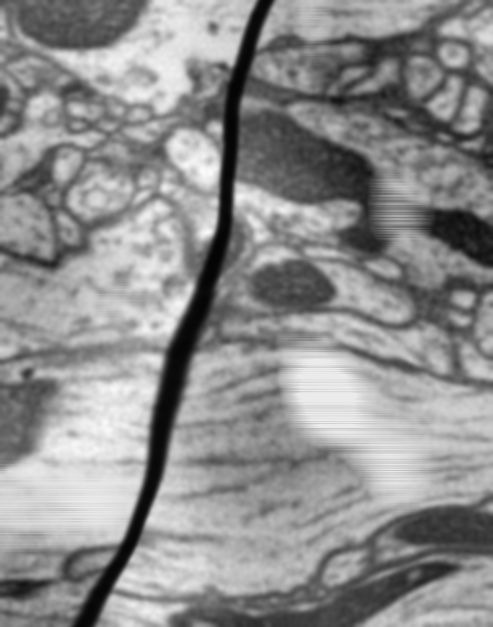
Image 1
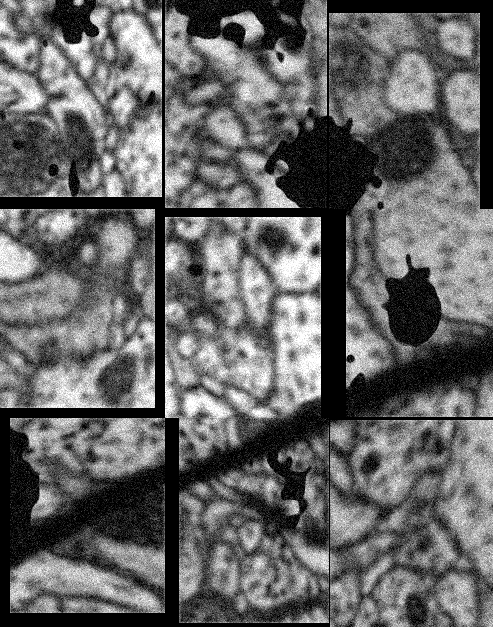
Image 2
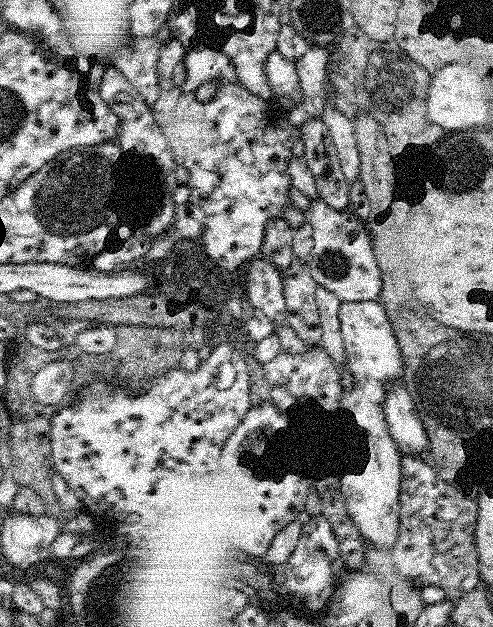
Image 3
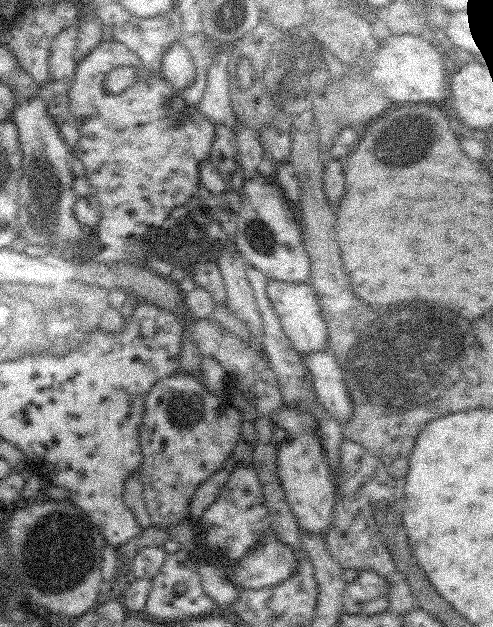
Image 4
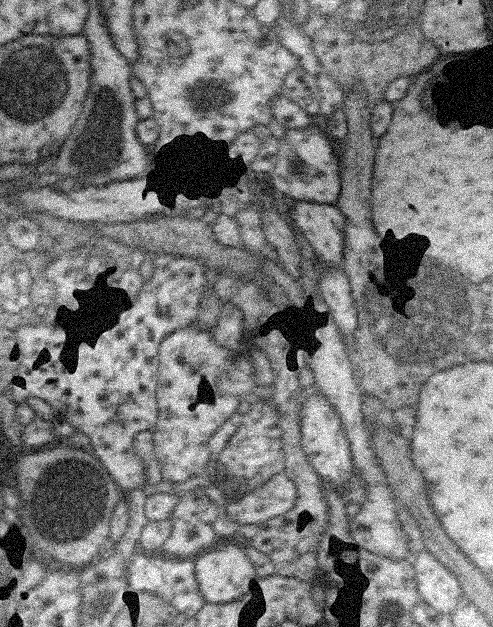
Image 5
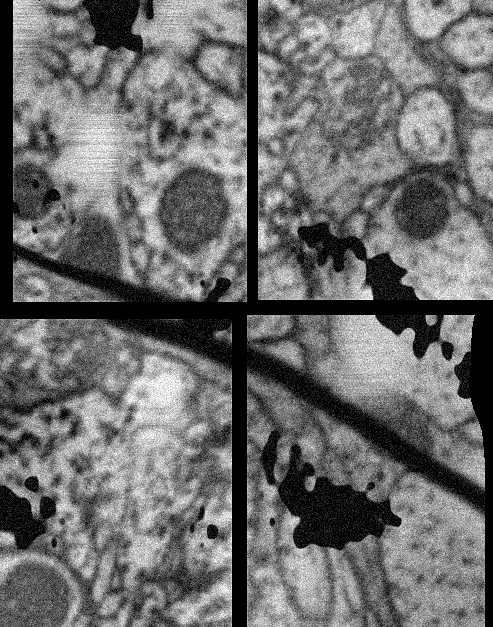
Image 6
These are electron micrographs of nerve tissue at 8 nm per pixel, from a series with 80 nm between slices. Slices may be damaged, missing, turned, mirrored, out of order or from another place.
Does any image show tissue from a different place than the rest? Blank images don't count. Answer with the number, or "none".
1

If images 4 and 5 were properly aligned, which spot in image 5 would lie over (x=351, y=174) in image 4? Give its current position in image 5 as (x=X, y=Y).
(x=394, y=119)

